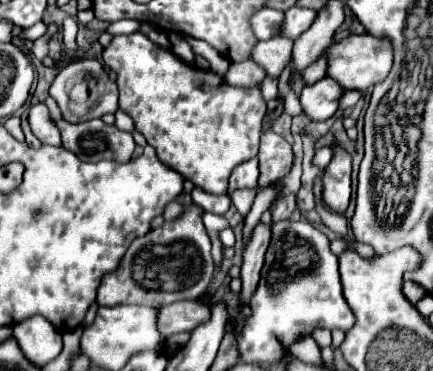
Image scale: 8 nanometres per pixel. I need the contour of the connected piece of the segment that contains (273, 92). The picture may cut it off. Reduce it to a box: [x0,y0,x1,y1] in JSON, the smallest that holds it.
[261,77,279,102]

